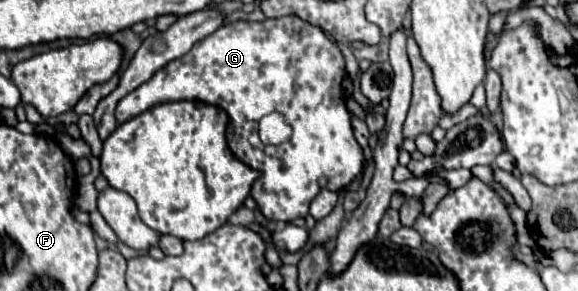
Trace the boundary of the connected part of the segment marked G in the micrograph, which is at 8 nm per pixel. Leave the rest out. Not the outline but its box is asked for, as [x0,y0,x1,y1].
[116,16,364,222]

